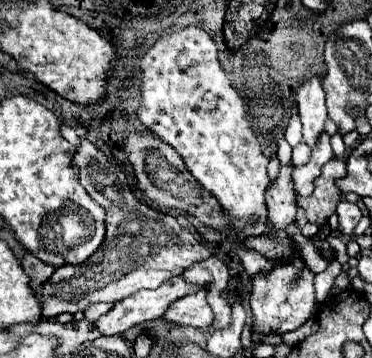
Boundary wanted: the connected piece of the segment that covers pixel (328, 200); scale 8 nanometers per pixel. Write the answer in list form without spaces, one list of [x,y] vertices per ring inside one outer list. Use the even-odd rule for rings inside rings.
[[[331,159],[319,179],[315,179],[315,191],[311,197],[297,197],[301,209],[305,209],[307,219],[319,227],[323,227],[331,215],[335,215],[337,203],[343,199],[341,191],[335,187],[335,181],[345,177],[345,163],[339,159]]]

